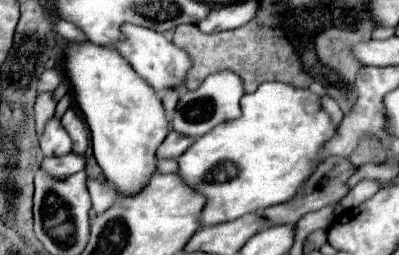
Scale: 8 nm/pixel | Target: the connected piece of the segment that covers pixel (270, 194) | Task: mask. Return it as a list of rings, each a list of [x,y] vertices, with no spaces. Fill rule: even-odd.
[[[263,82],[255,94],[245,94],[239,118],[219,124],[177,158],[177,174],[183,184],[207,196],[207,206],[199,214],[201,228],[229,222],[293,198],[313,174],[315,156],[335,130],[329,116],[321,110],[319,96],[311,90],[281,82]],[[225,162],[235,170],[225,170]]]

